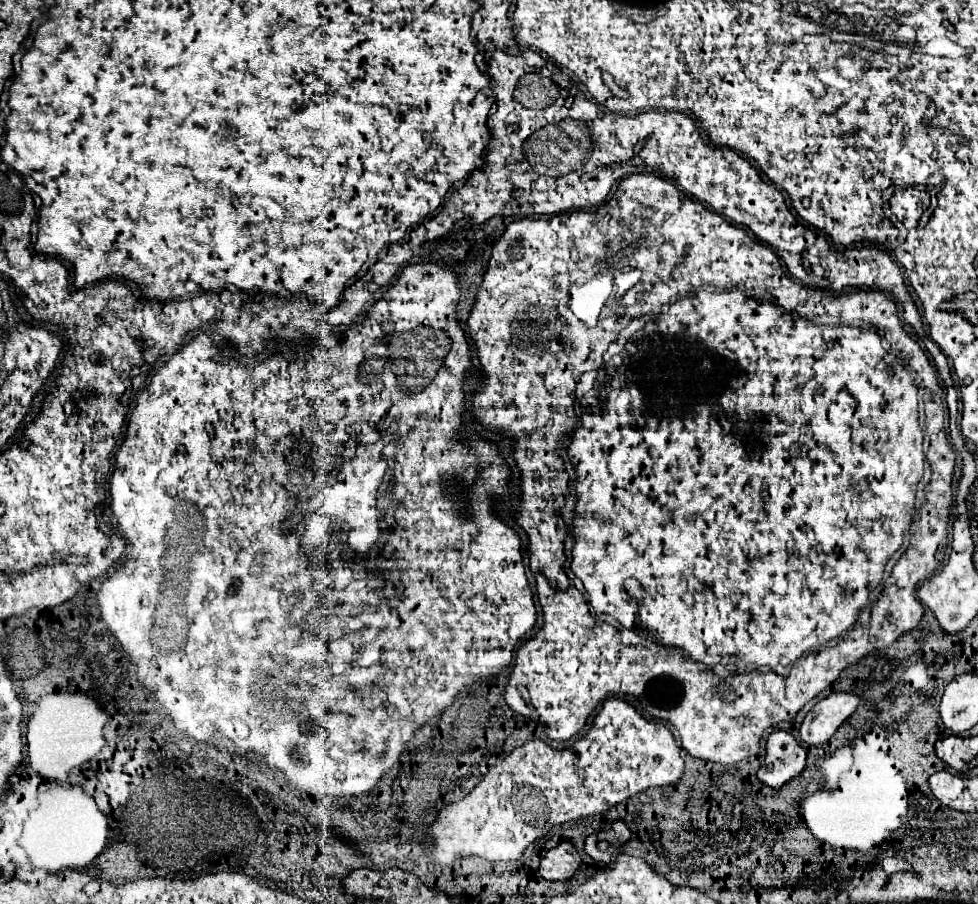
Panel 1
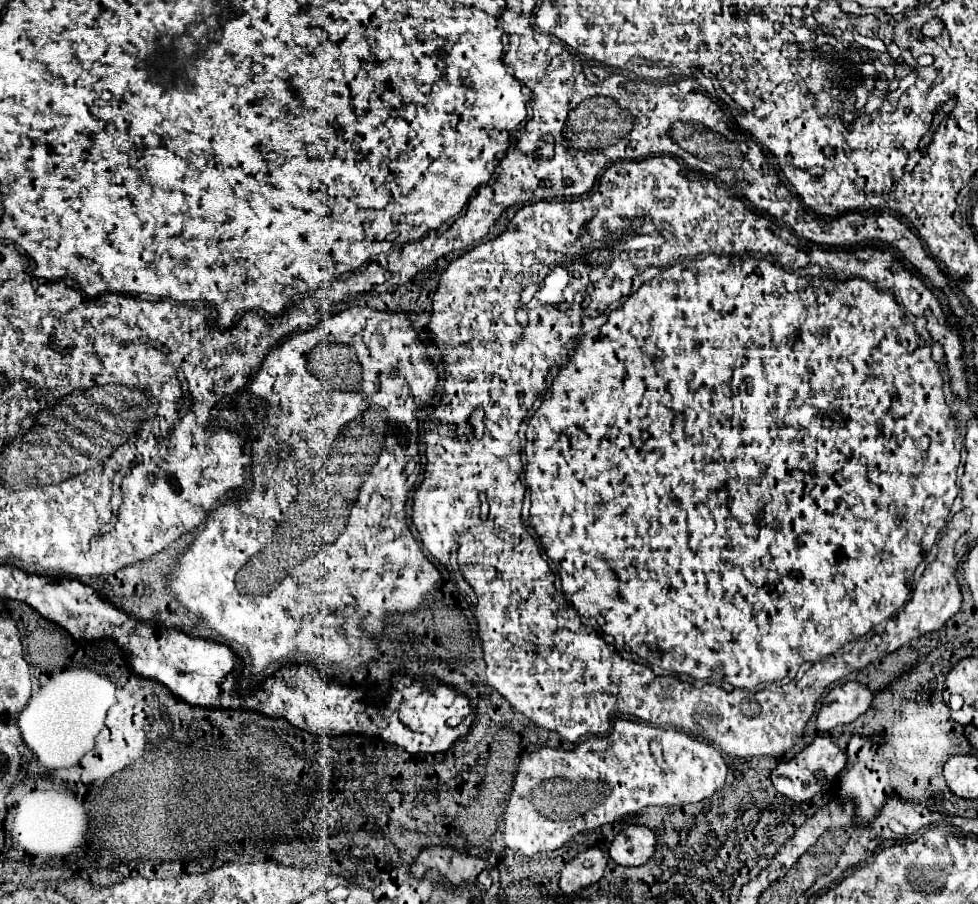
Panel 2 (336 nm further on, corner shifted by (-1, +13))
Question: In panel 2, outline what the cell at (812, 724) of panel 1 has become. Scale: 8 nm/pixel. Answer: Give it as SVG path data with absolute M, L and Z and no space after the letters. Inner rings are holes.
M858 681L836 685L828 691L816 715L818 731L826 733L836 725L848 725L870 707L872 697L874 695L870 693L870 689Z

